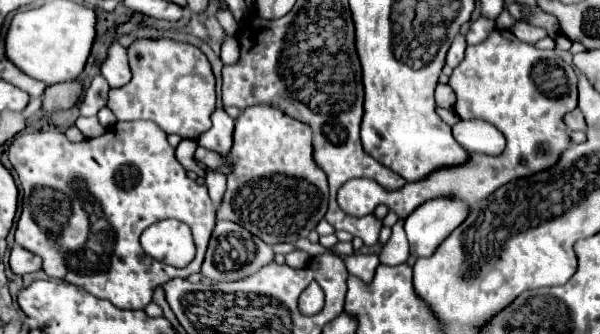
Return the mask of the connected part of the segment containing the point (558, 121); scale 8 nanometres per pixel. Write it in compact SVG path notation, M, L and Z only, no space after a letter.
M494 30L482 44L468 46L464 60L454 68L448 82L458 98L454 110L460 118L482 118L494 124L506 136L506 150L500 156L470 154L466 164L442 168L420 180L420 184L408 182L394 192L386 192L374 180L354 178L338 190L338 206L346 214L360 218L372 214L378 204L386 204L405 219L428 200L444 196L472 206L514 178L526 178L556 166L572 142L564 116L578 106L576 72L564 60L558 58L556 62L556 58L554 50L538 50L520 42L512 32L500 30Z

